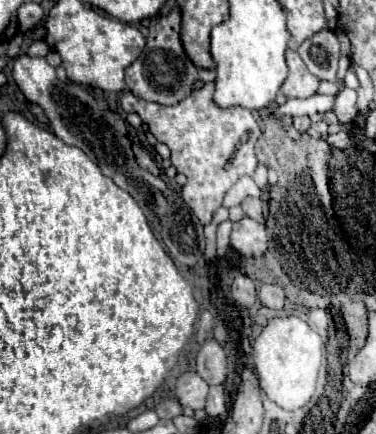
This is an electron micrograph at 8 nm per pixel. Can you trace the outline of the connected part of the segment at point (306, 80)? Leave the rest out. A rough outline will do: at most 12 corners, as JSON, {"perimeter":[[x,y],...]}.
{"perimeter":[[288,50],[288,78],[282,84],[286,98],[310,98],[320,80],[302,58]]}

